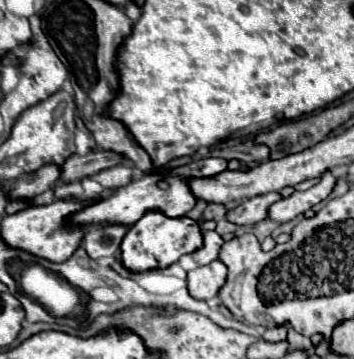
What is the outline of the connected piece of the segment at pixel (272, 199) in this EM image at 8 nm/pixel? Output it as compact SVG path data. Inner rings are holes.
M264 193L264 195L252 197L252 199L244 199L242 203L238 203L236 207L232 207L228 211L226 219L236 225L254 225L254 223L266 219L266 209L280 199L282 199L280 193Z

